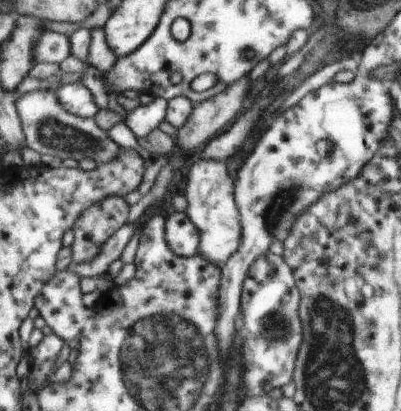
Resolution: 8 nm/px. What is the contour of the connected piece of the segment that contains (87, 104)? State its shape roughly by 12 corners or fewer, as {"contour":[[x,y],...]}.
{"contour":[[82,82],[59,87],[64,108],[94,118],[101,108]]}

